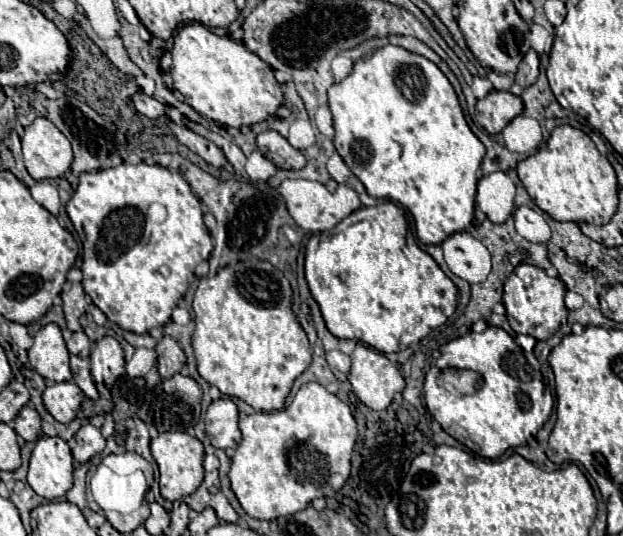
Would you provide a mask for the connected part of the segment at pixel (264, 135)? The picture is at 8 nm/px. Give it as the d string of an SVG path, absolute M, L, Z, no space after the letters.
M276 130L260 132L256 136L256 146L278 168L300 170L306 166L304 154L300 150L296 150L294 146L290 146L290 142L284 136L280 136Z

